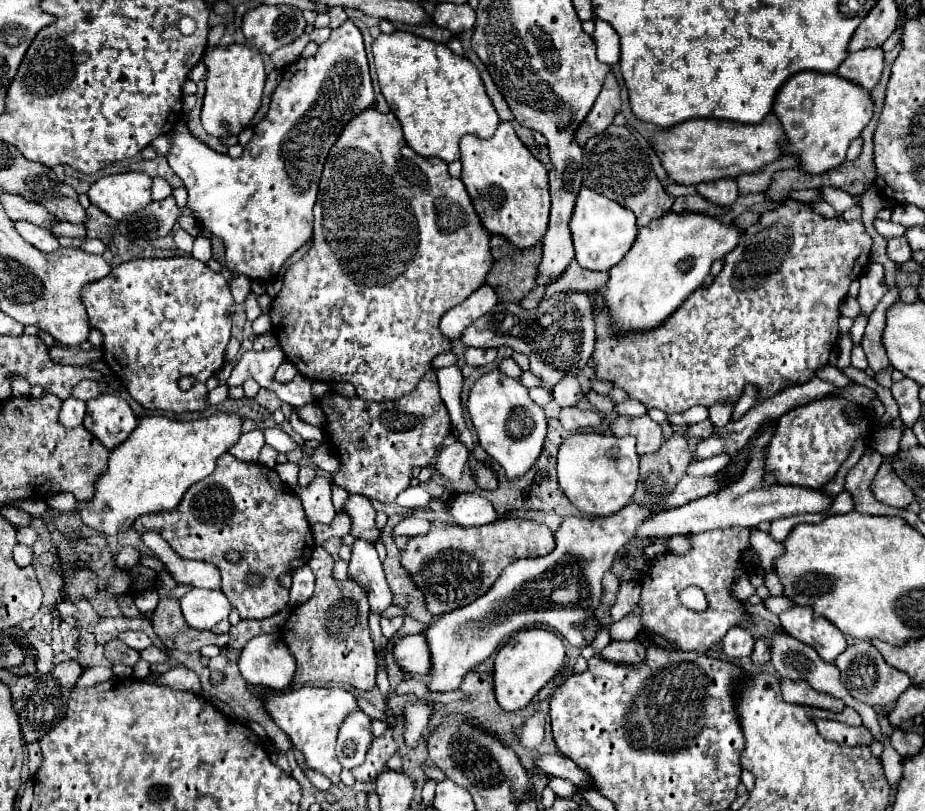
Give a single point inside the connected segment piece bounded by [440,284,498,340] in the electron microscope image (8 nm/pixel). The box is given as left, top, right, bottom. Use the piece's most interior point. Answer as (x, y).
(475, 306)

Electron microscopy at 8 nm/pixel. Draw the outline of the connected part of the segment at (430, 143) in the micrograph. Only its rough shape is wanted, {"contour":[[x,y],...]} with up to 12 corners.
{"contour":[[404,30],[372,44],[380,92],[420,156],[458,160],[500,124],[480,72]]}

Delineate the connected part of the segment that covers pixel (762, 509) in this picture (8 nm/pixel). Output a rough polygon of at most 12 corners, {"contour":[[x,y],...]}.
{"contour":[[764,450],[730,488],[650,516],[636,538],[818,514],[826,492],[762,478]]}

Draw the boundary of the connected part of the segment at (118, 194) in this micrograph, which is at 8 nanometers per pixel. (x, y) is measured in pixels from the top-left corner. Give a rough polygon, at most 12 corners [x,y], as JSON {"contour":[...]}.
{"contour":[[144,172],[104,176],[88,198],[126,220],[152,202]]}

